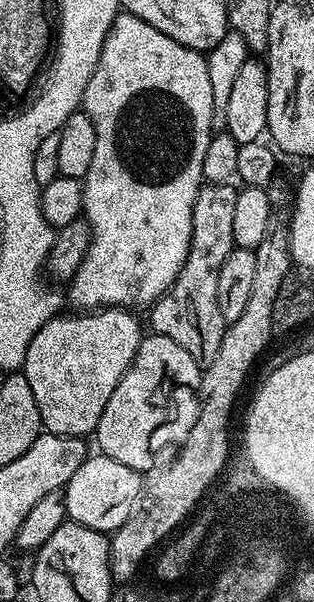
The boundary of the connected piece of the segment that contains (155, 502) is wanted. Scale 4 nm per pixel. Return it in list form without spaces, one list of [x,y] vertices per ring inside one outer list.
[[[272,179],[265,186],[267,191],[267,198],[271,204],[271,218],[269,219],[269,231],[265,235],[265,239],[261,239],[261,243],[257,243],[254,249],[257,264],[255,274],[253,274],[253,288],[249,295],[249,304],[245,306],[245,312],[239,316],[238,319],[233,319],[225,331],[225,335],[221,339],[221,348],[218,349],[217,355],[211,360],[211,364],[202,370],[201,380],[197,386],[197,392],[203,396],[201,404],[197,411],[205,411],[205,419],[213,417],[219,419],[217,425],[203,425],[203,435],[195,433],[197,439],[201,437],[209,437],[211,429],[217,429],[219,433],[213,431],[213,435],[219,435],[219,441],[215,439],[207,439],[209,443],[201,445],[199,441],[195,441],[197,445],[193,447],[193,451],[185,451],[185,453],[174,454],[171,462],[168,463],[164,469],[155,467],[146,474],[143,482],[143,492],[139,494],[139,500],[135,509],[129,515],[129,519],[125,519],[125,523],[120,529],[115,530],[110,534],[109,540],[111,543],[111,579],[115,583],[131,583],[135,577],[135,572],[139,569],[139,564],[147,557],[147,552],[150,551],[154,545],[162,546],[188,520],[187,516],[195,509],[195,504],[199,500],[204,500],[205,494],[208,492],[208,485],[211,480],[211,475],[219,468],[219,463],[223,458],[224,444],[223,444],[223,427],[226,420],[227,411],[231,405],[231,398],[235,395],[235,390],[239,387],[240,381],[243,379],[243,373],[251,372],[256,368],[257,362],[268,352],[269,346],[273,341],[273,307],[274,304],[281,298],[284,292],[283,284],[287,281],[287,272],[293,269],[293,262],[291,260],[291,248],[287,235],[289,232],[289,210],[293,205],[293,185],[287,181],[279,181],[279,179]]]

